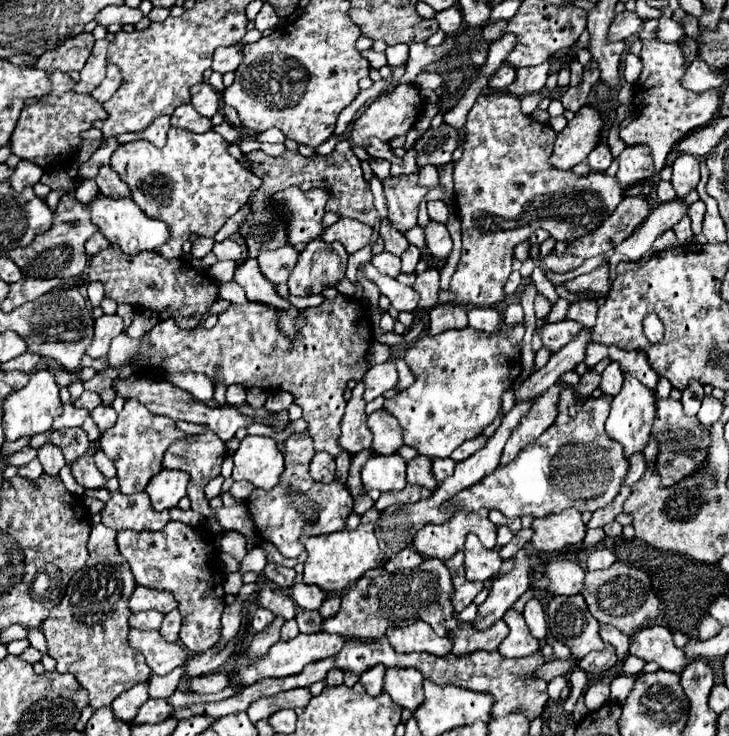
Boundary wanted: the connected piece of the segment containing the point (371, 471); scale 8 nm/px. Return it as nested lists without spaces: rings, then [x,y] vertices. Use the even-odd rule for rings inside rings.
[[[391,454],[391,456],[371,456],[363,470],[361,470],[361,478],[363,478],[363,486],[367,490],[381,490],[381,492],[389,492],[389,490],[401,490],[405,488],[407,480],[405,480],[405,460],[399,454]]]

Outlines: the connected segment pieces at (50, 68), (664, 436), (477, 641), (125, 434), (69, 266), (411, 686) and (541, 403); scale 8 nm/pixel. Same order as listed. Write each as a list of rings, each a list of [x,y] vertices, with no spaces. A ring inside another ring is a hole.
[[[81,32],[81,36],[75,36],[71,40],[67,40],[65,44],[61,44],[55,50],[49,50],[45,54],[39,56],[37,60],[37,68],[43,68],[47,72],[73,72],[73,70],[81,70],[89,58],[89,52],[95,44],[93,34],[89,32]]]
[[[657,398],[657,414],[655,414],[655,424],[651,434],[657,436],[659,440],[659,454],[657,454],[657,472],[661,476],[661,484],[663,486],[673,486],[679,480],[683,480],[685,476],[693,474],[697,470],[697,466],[703,464],[705,458],[705,450],[711,442],[709,438],[709,430],[703,428],[697,418],[689,418],[683,414],[681,402],[677,400],[661,400]],[[689,454],[689,460],[687,460]]]
[[[425,558],[421,566],[397,572],[387,572],[385,568],[373,568],[373,572],[365,572],[365,576],[361,576],[361,580],[343,594],[343,602],[337,616],[323,620],[321,632],[329,634],[335,632],[359,640],[379,640],[383,638],[389,626],[405,628],[417,620],[423,620],[439,636],[449,636],[453,640],[451,652],[455,656],[467,656],[477,650],[495,652],[509,634],[507,624],[503,620],[497,620],[491,628],[477,630],[473,628],[471,622],[461,622],[455,618],[451,596],[453,596],[453,584],[451,584],[451,572],[449,568],[445,568],[445,560]]]
[[[127,400],[123,412],[117,418],[117,424],[103,432],[101,436],[101,450],[113,460],[117,468],[117,478],[123,494],[135,494],[145,490],[147,482],[163,470],[163,454],[167,452],[169,444],[183,440],[187,432],[179,430],[173,420],[167,416],[157,416],[149,412],[139,400]]]
[[[53,170],[45,172],[41,178],[43,184],[49,188],[69,188],[67,194],[59,200],[59,206],[55,208],[55,218],[53,218],[53,228],[49,232],[39,234],[29,246],[25,248],[15,248],[7,252],[5,256],[11,256],[17,266],[21,268],[23,276],[31,278],[59,278],[61,282],[69,282],[77,278],[85,264],[87,264],[87,254],[85,254],[85,242],[89,236],[93,236],[99,228],[89,220],[89,204],[81,204],[75,198],[75,190],[71,188],[71,178],[63,170]]]
[[[389,668],[385,674],[385,692],[395,704],[413,712],[425,700],[423,680],[415,668]]]
[[[555,384],[547,392],[543,392],[531,406],[529,414],[521,420],[521,424],[513,430],[511,438],[507,440],[501,456],[501,466],[507,466],[521,448],[537,440],[553,422],[557,416],[557,398],[559,398],[559,386]]]

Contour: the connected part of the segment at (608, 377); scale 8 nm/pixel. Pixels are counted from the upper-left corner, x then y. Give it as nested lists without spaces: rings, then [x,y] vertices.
[[[611,362],[611,364],[603,370],[603,374],[601,374],[601,384],[599,384],[599,388],[601,388],[603,394],[615,396],[615,394],[621,390],[621,386],[623,386],[621,366],[619,366],[619,362]]]

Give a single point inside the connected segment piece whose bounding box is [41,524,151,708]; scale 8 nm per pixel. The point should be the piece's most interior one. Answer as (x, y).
(86, 633)

